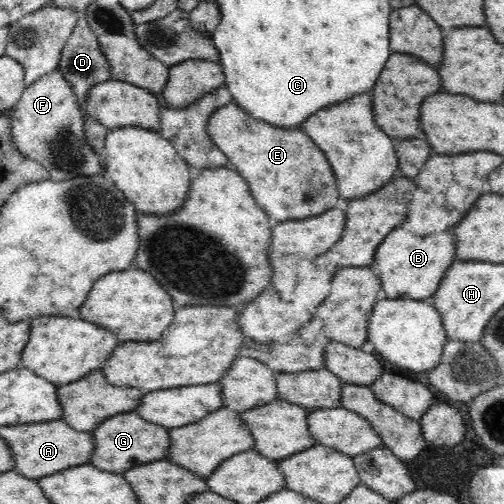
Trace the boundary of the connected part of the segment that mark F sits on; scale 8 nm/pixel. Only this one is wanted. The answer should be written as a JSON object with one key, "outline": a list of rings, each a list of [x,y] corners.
{"outline":[[[58,67],[26,86],[9,116],[15,148],[48,169],[50,180],[58,182],[101,172],[100,158],[86,141],[84,116],[76,94]]]}

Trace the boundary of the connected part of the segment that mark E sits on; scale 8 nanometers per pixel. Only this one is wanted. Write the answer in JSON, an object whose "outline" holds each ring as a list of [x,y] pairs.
{"outline":[[[234,100],[218,108],[208,119],[207,133],[214,145],[227,156],[232,167],[249,184],[256,204],[271,222],[302,220],[334,209],[339,196],[335,172],[324,152],[301,129],[284,129],[247,114]]]}

